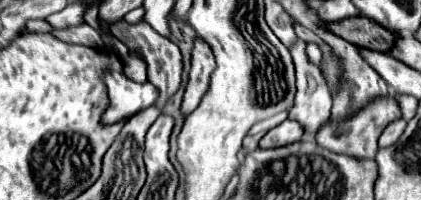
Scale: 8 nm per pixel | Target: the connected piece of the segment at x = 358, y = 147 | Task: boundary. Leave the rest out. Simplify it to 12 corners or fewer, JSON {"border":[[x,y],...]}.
{"border":[[394,94],[342,124],[324,124],[316,142],[372,160],[382,128],[400,118]]}

